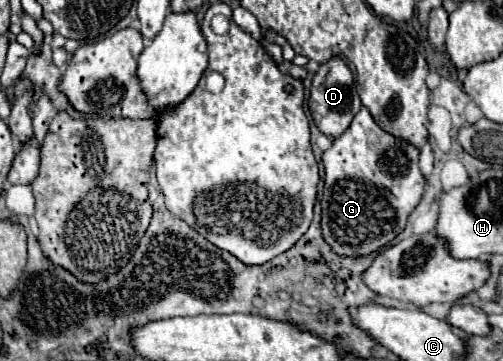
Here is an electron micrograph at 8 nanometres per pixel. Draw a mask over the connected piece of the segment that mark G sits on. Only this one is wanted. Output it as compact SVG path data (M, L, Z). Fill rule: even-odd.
M362 107L350 127L324 151L326 167L322 193L322 237L336 255L366 257L390 245L404 231L408 215L420 203L424 177L418 169L420 151L410 143L388 135Z

